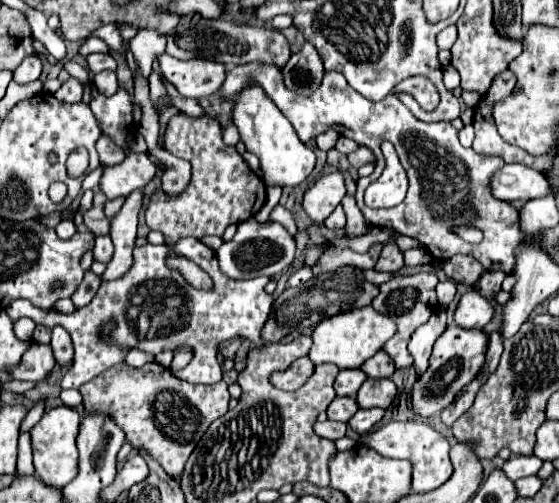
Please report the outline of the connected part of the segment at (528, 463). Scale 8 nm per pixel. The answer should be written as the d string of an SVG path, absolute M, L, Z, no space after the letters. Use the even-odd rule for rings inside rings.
M511 456L503 464L503 472L509 480L519 480L525 476L535 476L541 468L541 460L537 456Z

